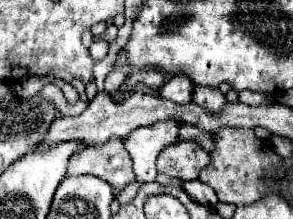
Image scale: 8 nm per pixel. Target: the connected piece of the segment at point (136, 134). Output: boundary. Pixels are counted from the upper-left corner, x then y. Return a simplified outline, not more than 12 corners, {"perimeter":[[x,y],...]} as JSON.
{"perimeter":[[157,121],[123,139],[139,183],[155,181],[155,159],[177,141],[179,121]]}

